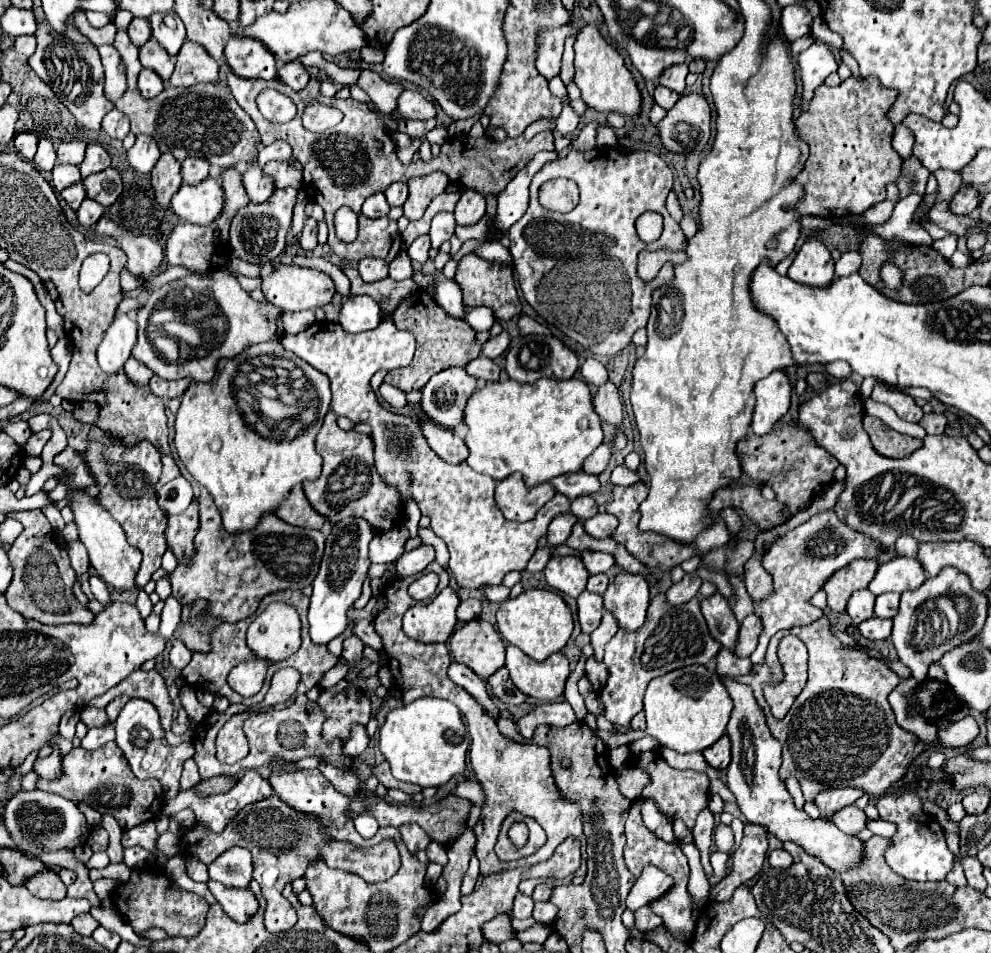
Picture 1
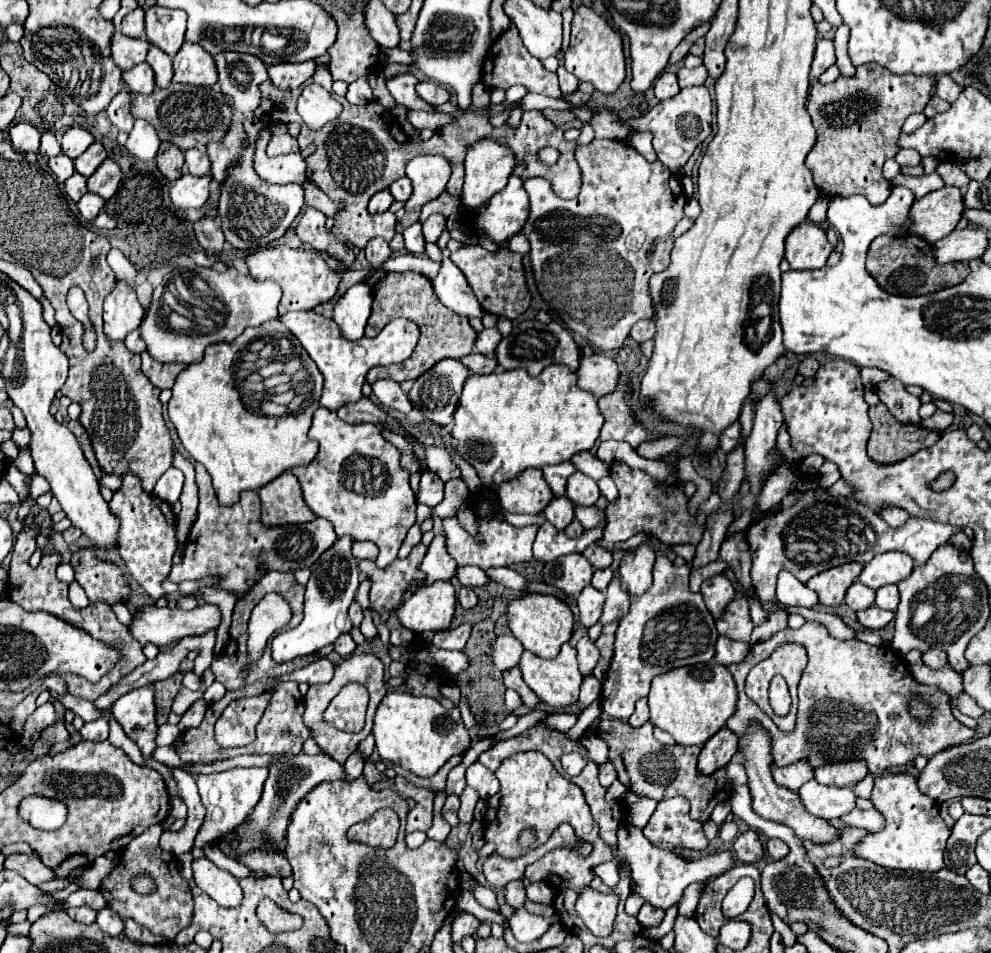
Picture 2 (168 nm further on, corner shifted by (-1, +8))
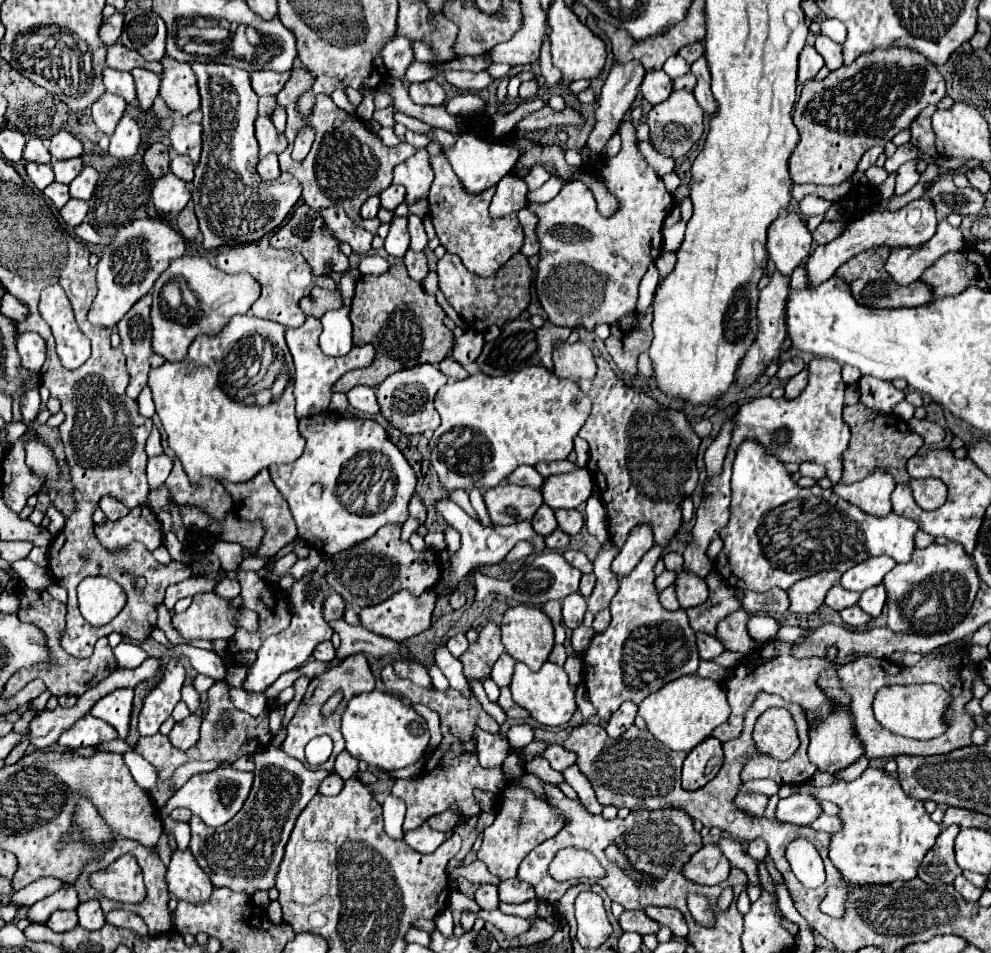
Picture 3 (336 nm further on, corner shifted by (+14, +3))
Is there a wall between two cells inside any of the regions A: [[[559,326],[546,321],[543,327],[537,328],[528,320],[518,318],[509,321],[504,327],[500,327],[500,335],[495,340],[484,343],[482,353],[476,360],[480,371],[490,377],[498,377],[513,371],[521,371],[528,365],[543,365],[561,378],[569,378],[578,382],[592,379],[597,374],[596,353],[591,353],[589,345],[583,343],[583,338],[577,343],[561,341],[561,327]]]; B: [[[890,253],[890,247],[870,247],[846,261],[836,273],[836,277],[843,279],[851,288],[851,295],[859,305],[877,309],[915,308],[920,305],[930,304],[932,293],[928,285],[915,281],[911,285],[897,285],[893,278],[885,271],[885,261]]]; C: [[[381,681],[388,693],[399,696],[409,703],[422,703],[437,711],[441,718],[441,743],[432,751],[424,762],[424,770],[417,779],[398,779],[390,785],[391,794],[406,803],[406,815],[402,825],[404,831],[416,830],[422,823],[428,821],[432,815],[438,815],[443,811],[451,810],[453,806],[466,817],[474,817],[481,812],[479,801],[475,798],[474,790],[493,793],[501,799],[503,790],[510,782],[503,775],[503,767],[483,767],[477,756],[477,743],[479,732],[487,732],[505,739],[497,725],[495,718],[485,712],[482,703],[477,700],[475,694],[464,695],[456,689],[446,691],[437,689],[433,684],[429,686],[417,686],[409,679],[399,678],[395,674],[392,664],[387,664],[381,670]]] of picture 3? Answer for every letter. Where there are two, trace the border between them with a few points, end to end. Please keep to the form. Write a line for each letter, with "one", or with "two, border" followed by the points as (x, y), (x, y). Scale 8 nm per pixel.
A: two, border (560, 341), (558, 340), (553, 345), (554, 348), (551, 354), (553, 369)
B: one
C: one

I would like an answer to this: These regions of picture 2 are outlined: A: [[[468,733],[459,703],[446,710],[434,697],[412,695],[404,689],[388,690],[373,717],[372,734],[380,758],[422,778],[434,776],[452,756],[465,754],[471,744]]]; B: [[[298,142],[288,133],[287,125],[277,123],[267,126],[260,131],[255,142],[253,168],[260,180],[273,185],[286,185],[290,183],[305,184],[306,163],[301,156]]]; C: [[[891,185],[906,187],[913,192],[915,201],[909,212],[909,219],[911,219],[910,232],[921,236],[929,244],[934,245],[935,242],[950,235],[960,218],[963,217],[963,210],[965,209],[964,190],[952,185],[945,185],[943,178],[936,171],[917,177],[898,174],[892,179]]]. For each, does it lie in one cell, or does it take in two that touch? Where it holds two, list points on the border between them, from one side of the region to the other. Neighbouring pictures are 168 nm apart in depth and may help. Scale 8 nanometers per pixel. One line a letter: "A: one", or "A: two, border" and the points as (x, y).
A: one
B: two, border (268, 126), (270, 138), (264, 151), (267, 155), (274, 156), (291, 151), (299, 152)
C: two, border (945, 185), (930, 191), (915, 200)

